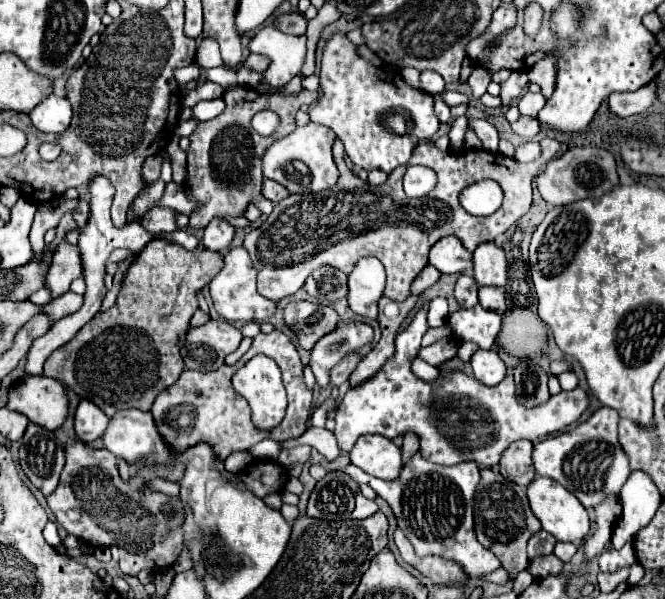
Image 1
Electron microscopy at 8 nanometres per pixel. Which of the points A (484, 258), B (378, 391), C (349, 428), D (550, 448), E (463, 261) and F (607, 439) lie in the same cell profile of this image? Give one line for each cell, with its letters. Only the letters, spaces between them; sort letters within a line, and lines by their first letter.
A
B C
D F
E

